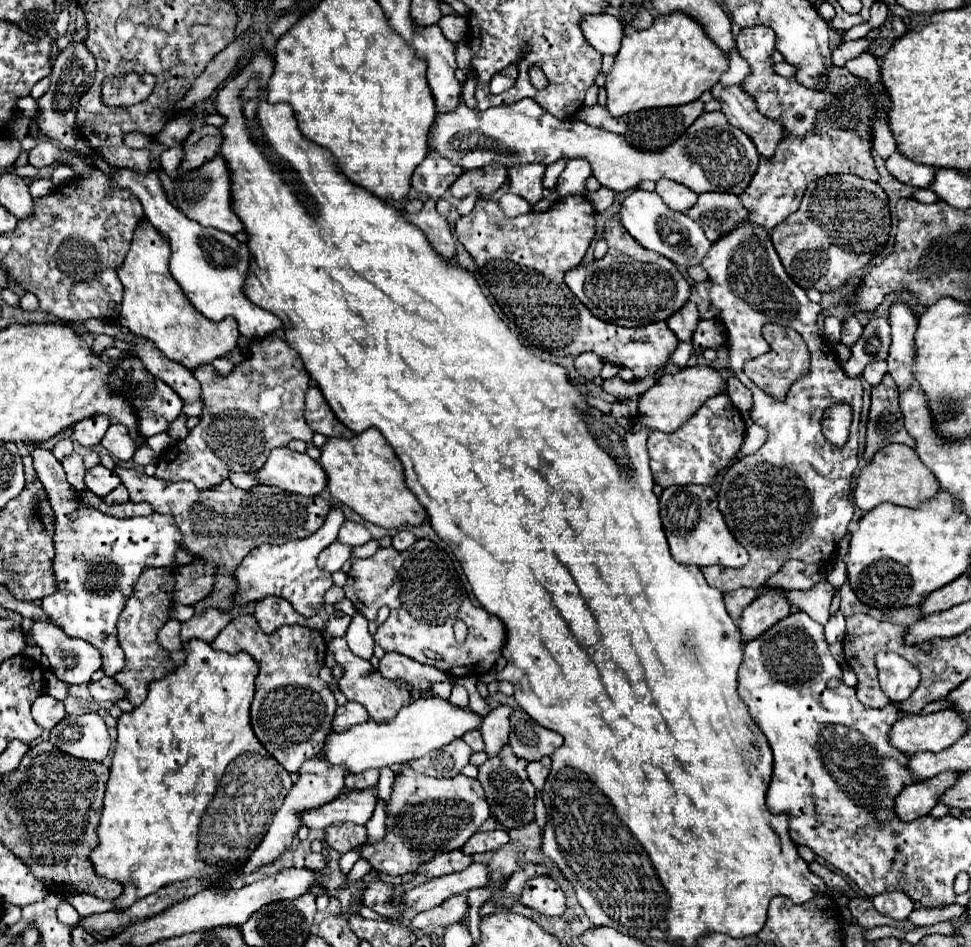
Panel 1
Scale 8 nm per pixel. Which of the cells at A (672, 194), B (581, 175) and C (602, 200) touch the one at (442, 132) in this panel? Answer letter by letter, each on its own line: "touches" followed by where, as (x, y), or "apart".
A: touches (680, 184)
B: touches (585, 159)
C: touches (608, 188)

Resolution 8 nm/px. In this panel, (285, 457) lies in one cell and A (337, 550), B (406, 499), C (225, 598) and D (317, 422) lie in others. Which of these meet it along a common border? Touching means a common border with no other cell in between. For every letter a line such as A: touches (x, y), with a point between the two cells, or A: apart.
A: apart
B: touches (324, 472)
C: touches (288, 491)
D: apart

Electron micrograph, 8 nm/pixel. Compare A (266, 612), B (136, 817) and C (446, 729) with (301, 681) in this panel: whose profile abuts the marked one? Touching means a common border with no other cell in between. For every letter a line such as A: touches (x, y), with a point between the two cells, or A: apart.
A: touches (283, 626)
B: touches (251, 702)
C: touches (324, 742)

